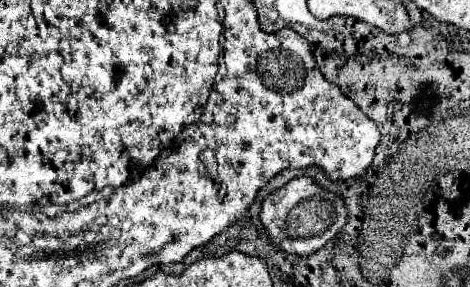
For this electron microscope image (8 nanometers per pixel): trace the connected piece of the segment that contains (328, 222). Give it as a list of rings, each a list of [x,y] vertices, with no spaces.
[[[297,176],[287,182],[283,188],[269,194],[261,208],[261,222],[267,228],[273,246],[279,246],[285,252],[309,256],[333,240],[343,226],[347,224],[347,206],[345,198],[321,188],[309,176]]]

